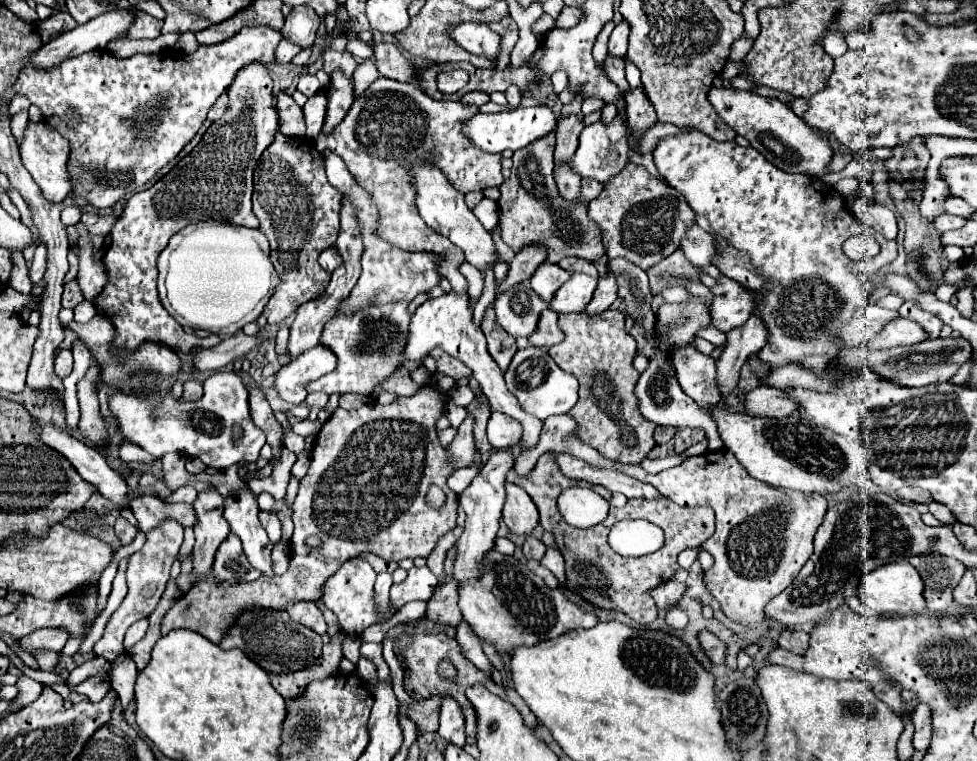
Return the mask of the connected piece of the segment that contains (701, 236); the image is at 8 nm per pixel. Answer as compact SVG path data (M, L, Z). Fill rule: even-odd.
M698 225L688 229L680 247L686 253L688 261L698 267L710 267L714 263L714 257L718 255L718 243L716 243L714 235L706 233Z

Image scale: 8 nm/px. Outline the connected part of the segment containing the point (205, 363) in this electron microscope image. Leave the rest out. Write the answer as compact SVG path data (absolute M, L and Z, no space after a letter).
M242 331L224 339L220 345L212 347L212 349L200 349L200 353L196 355L194 367L198 367L200 371L218 371L222 367L226 367L228 363L232 363L238 357L246 357L248 351L252 351L256 347L256 337L248 337Z

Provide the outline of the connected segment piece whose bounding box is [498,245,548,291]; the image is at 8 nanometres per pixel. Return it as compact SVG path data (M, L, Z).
M526 245L524 249L520 249L520 251L516 253L516 257L512 259L508 277L506 277L504 283L498 287L498 291L508 289L510 285L518 285L518 283L526 281L526 279L534 273L534 269L536 269L540 263L546 261L546 257L548 257L548 251L546 251L546 247L542 247L542 245Z

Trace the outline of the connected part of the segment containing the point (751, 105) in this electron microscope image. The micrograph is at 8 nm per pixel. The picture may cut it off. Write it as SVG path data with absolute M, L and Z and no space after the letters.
M714 87L708 93L708 101L716 113L742 137L750 141L772 165L786 173L812 173L820 177L826 173L826 165L832 159L832 147L826 139L816 135L788 105L778 99L760 97L752 91L736 91L730 87Z

